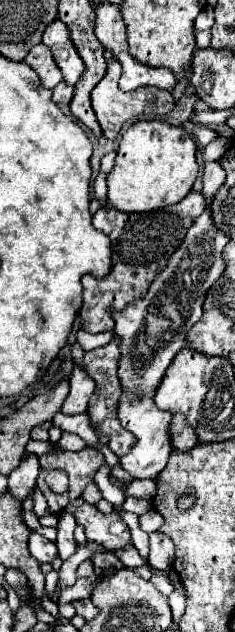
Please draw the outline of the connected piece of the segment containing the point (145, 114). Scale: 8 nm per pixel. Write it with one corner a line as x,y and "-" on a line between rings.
110,60
108,62
108,70
104,74
104,78
94,86
92,90
92,108
96,112
96,118
102,126
102,132
106,138
116,138
122,130
122,126
130,120
150,120
154,116
162,116
162,114
168,114
172,108
174,108
174,98
170,92
162,90
162,88
156,88
156,86
142,86
142,88
136,88
132,92
122,92
118,88
118,78
120,78
120,72
122,72
122,66
118,60

